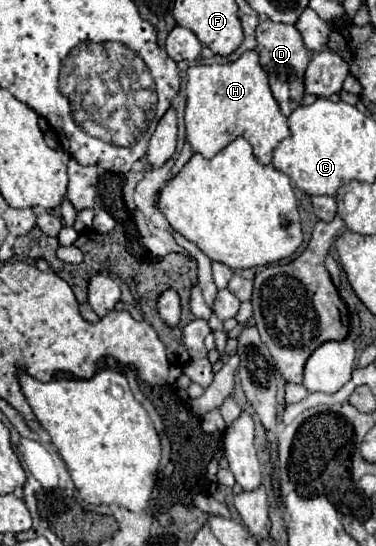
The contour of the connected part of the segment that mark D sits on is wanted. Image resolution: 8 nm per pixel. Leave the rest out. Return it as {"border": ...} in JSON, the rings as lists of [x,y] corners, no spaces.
{"border":[[[262,19],[256,27],[256,51],[260,55],[260,65],[268,73],[270,89],[280,105],[280,111],[288,117],[302,101],[304,97],[304,71],[308,61],[312,59],[312,51],[308,51],[302,43],[302,37],[294,25],[286,23],[274,23],[270,19]]]}

